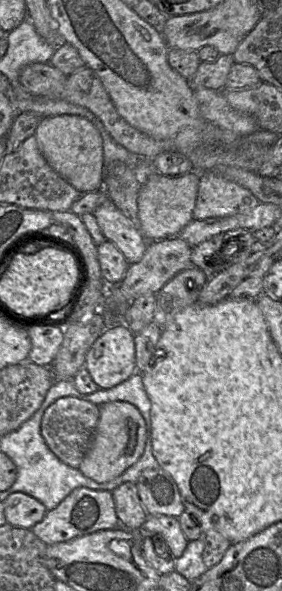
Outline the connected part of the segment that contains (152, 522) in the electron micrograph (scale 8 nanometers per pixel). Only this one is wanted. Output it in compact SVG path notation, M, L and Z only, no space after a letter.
M148 516L143 525L143 532L161 537L176 560L182 556L189 542L180 527L179 519L176 517Z

